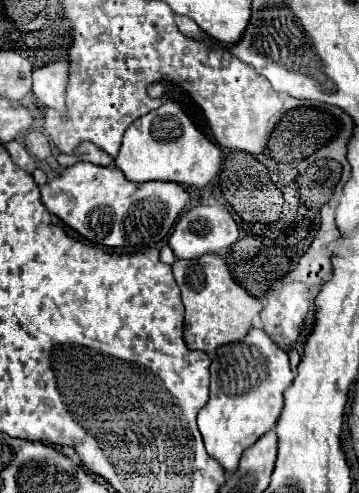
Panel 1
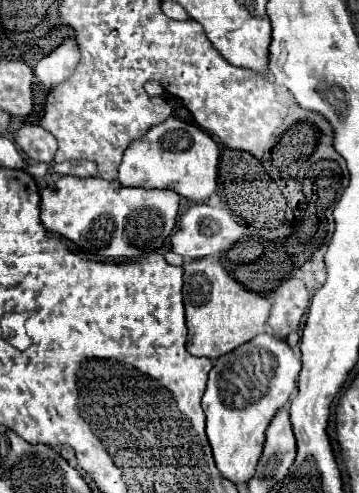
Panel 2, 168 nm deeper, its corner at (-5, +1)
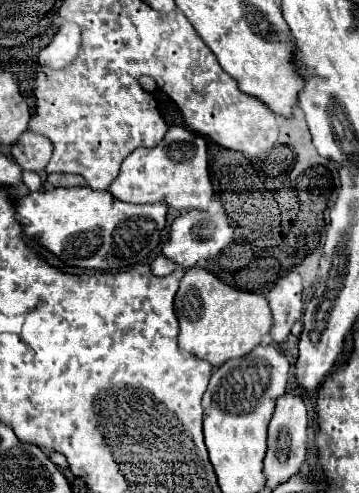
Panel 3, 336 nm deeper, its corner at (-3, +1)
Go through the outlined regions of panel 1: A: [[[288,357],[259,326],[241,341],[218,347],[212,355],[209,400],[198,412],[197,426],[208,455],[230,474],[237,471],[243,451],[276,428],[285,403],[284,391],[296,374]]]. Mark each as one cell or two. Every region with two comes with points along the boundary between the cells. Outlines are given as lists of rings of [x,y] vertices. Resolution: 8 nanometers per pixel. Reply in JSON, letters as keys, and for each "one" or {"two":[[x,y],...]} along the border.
{"A":"one"}

